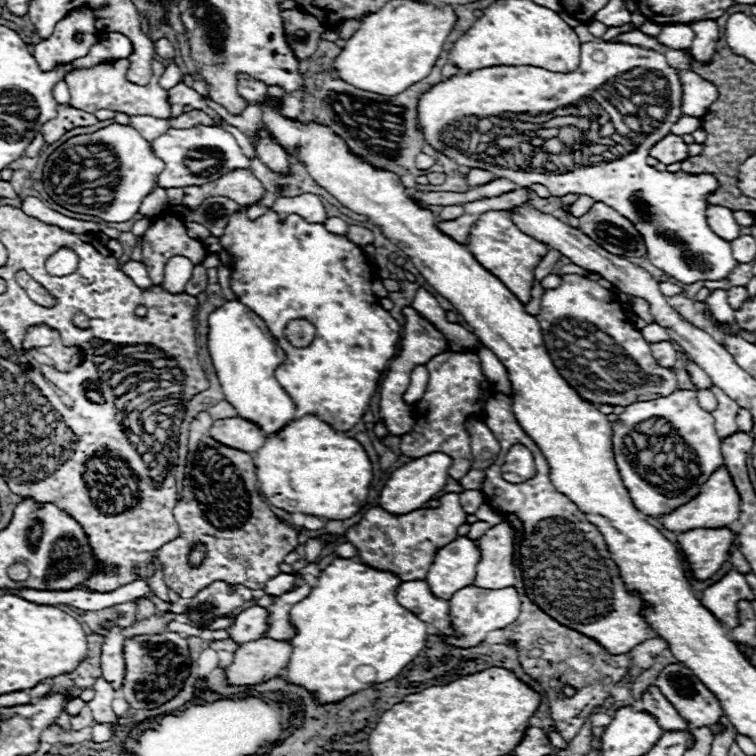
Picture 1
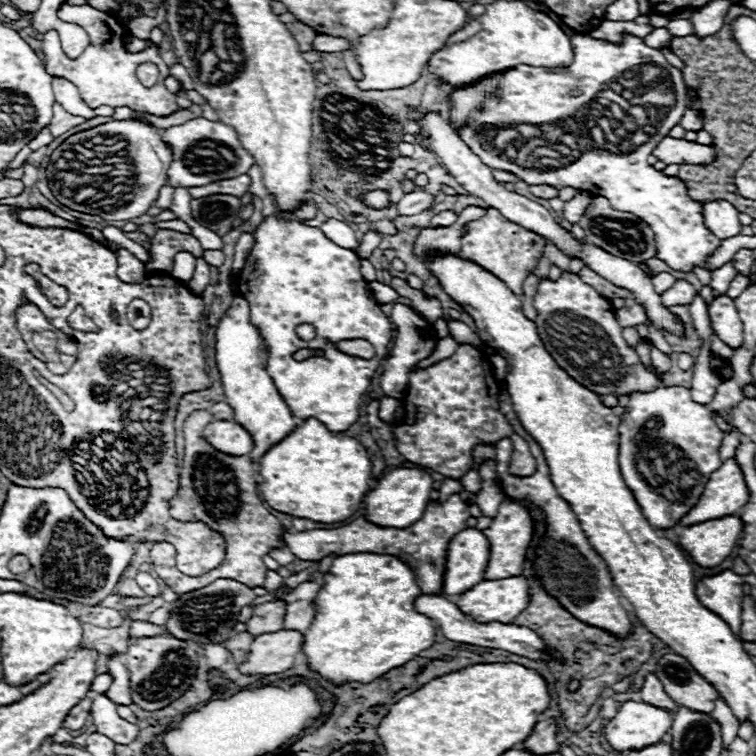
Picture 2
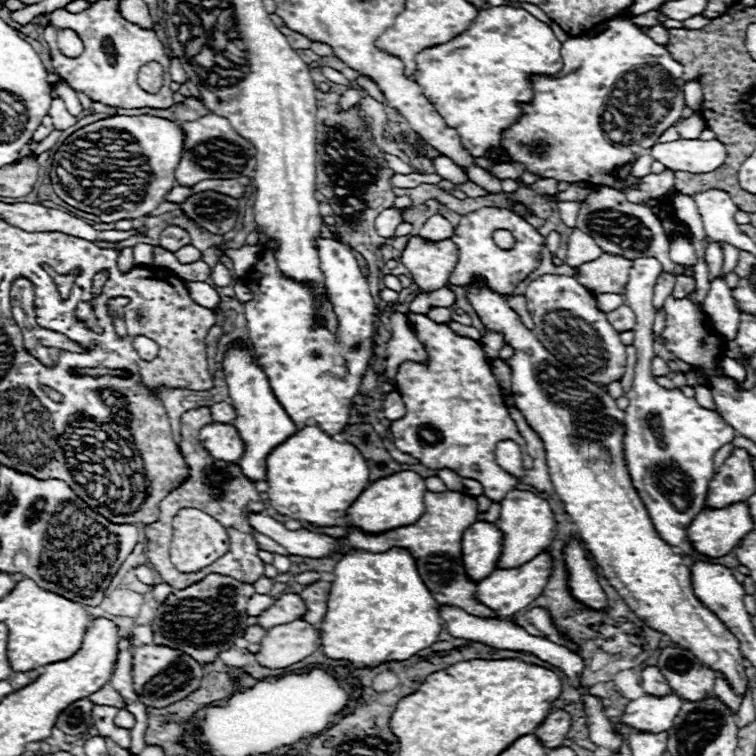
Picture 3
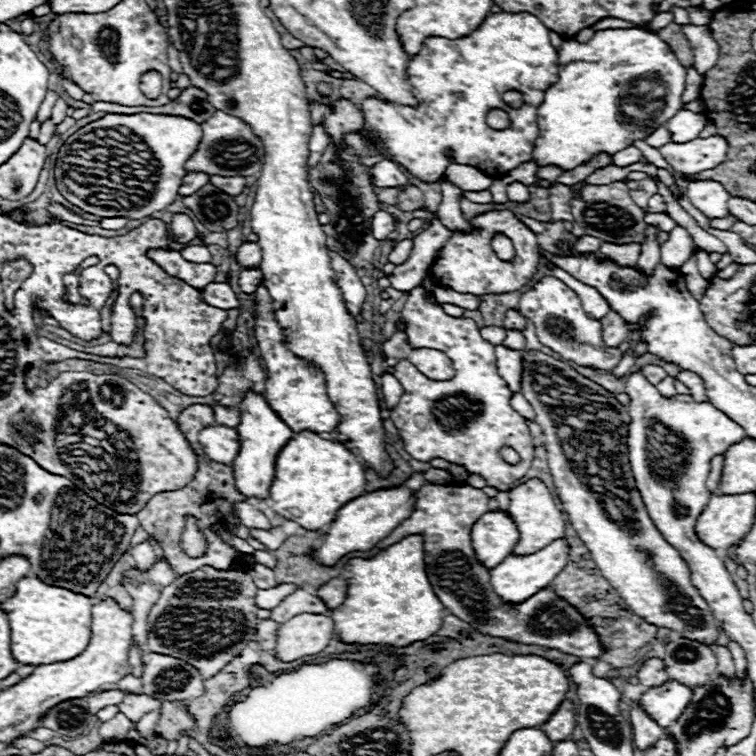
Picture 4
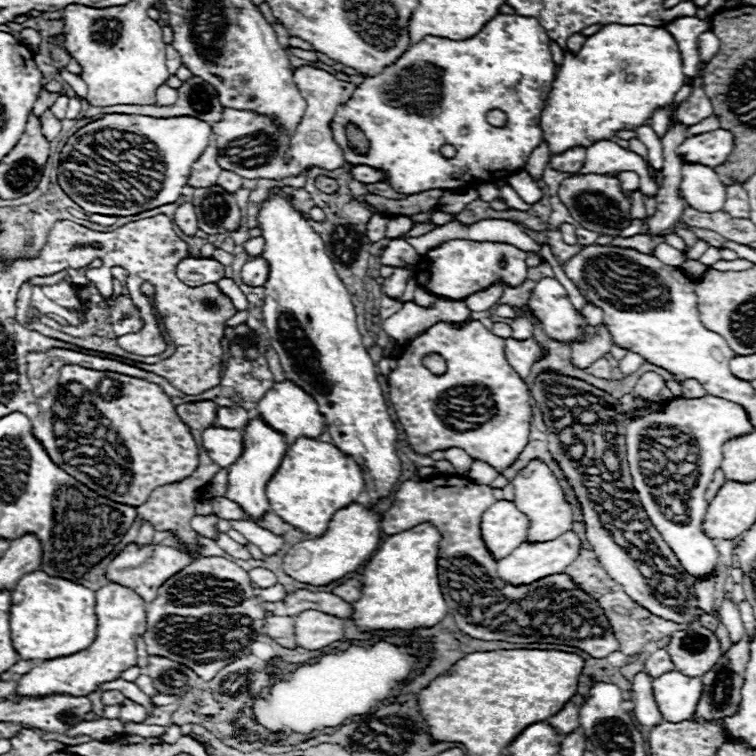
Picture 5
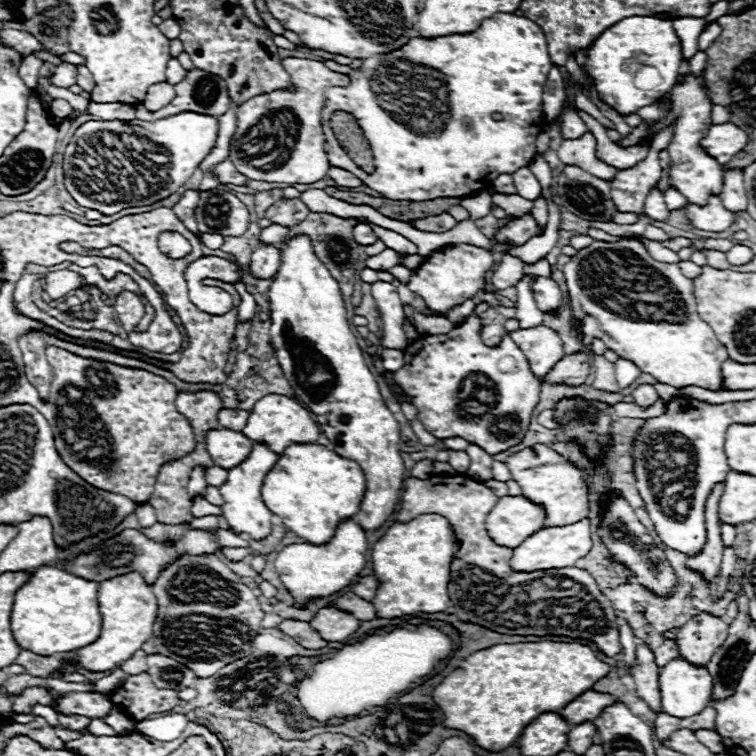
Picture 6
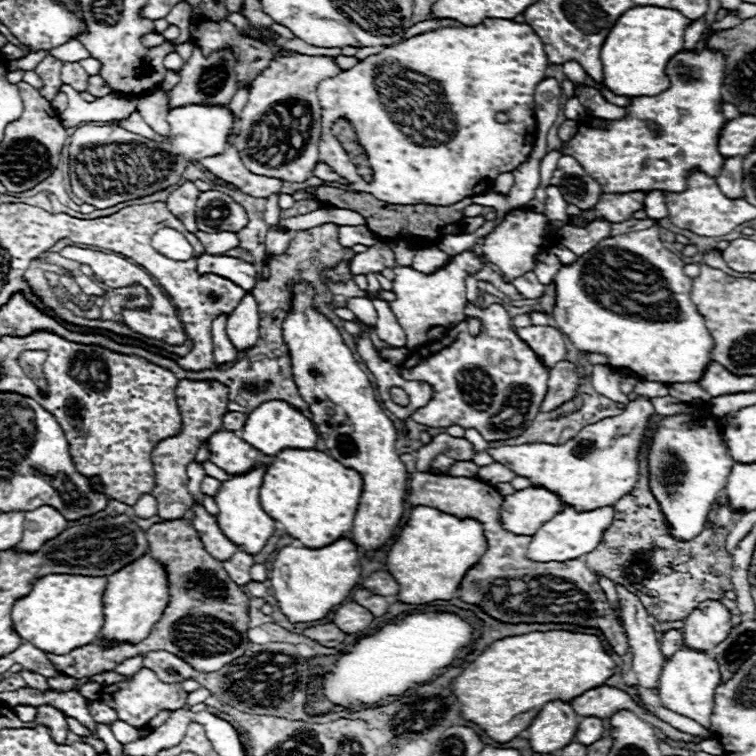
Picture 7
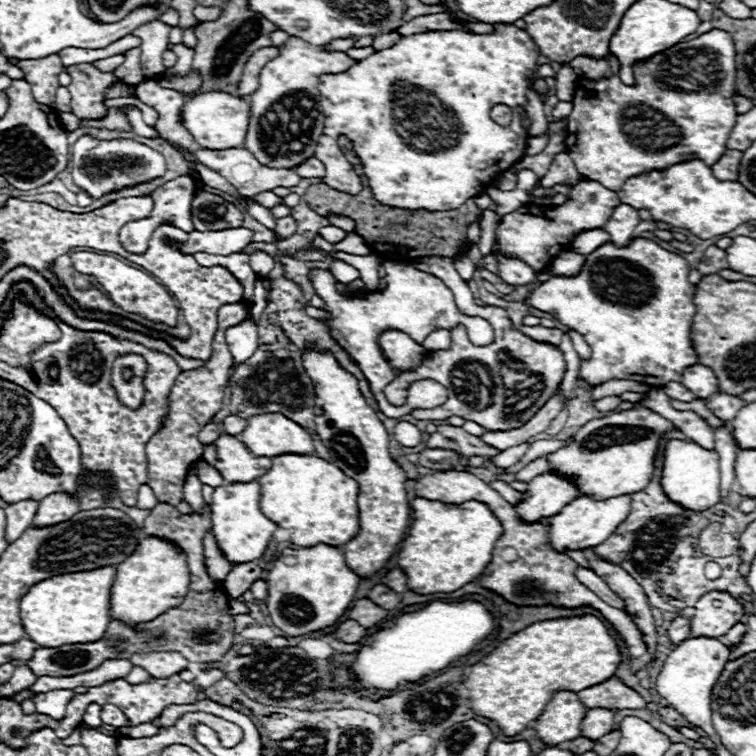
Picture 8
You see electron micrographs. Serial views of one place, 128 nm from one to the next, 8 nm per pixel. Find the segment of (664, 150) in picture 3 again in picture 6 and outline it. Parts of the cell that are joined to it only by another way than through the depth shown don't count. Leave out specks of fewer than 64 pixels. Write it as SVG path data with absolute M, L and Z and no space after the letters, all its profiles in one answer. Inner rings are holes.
M732 122L716 124L708 130L708 134L700 140L700 146L720 164L726 164L748 144L748 134L738 130Z

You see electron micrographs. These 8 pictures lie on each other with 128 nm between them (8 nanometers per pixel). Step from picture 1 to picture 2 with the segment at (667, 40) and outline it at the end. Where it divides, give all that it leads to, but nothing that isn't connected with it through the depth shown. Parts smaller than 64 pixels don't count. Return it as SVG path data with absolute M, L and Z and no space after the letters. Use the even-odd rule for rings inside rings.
M670 20L668 32L670 32L670 36L688 36L694 32L694 28L688 20Z

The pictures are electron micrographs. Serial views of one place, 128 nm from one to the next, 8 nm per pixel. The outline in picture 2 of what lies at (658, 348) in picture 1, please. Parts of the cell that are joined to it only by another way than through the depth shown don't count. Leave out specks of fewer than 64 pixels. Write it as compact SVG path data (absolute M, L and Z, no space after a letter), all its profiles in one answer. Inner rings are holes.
M652 348L652 366L658 370L658 372L666 372L670 368L672 360L670 356L666 356L664 352L660 352L658 348Z

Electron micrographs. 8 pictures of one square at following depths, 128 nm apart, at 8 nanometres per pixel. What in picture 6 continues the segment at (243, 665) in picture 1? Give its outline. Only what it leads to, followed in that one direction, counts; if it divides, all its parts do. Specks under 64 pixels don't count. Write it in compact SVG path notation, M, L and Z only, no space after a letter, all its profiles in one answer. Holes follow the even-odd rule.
M320 608L316 616L310 620L310 626L322 636L326 642L344 642L350 634L358 630L362 622L332 608Z

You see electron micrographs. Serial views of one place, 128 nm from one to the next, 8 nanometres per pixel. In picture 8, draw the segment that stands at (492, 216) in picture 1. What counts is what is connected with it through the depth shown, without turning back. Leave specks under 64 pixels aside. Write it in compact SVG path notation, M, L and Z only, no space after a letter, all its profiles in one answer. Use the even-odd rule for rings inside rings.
M385 261L382 266L386 271L384 277L386 290L378 290L378 292L358 292L352 298L342 298L336 292L336 280L330 272L324 270L312 270L310 278L314 282L316 292L322 296L322 300L326 302L324 310L332 316L332 320L328 320L330 328L332 328L332 336L334 340L344 346L350 356L358 362L360 370L364 372L364 376L370 382L372 394L380 406L380 410L386 416L392 418L400 418L410 414L414 409L430 409L442 405L446 402L446 388L434 380L426 379L414 382L411 386L411 395L408 397L407 404L403 407L392 406L386 396L384 396L384 388L395 379L396 370L387 363L383 356L380 346L378 346L378 336L380 330L400 330L406 332L408 336L412 336L414 342L422 342L430 332L434 330L452 330L458 324L464 324L468 330L469 339L474 344L492 344L494 336L493 330L489 322L476 317L462 314L456 304L454 304L454 294L452 290L436 276L426 274L416 270L412 264L406 262Z

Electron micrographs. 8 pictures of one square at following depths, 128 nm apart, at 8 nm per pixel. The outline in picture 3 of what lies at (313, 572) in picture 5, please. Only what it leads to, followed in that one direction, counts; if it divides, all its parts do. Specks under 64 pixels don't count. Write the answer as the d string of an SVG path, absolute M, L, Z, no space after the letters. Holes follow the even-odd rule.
M410 470L390 474L386 478L372 482L372 486L366 488L364 494L360 494L360 498L348 508L346 522L348 526L356 526L370 534L382 534L392 528L408 526L424 514L424 492L426 492L426 482L420 474Z

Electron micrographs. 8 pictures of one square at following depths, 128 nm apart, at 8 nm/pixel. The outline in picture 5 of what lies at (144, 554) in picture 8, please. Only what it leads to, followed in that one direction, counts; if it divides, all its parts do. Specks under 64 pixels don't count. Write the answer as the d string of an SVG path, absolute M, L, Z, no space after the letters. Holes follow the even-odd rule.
M106 584L96 590L96 640L84 652L44 660L28 674L24 674L16 686L16 698L20 696L50 696L50 694L72 694L72 696L88 696L96 692L98 684L112 682L124 672L126 668L136 664L136 638L146 632L146 604L142 598L120 586L120 584Z

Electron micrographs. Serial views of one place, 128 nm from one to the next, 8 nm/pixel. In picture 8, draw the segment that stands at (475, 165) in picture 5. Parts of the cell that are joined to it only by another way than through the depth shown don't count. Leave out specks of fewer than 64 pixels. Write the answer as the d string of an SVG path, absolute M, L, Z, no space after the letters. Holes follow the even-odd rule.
M494 24L494 32L490 34L472 34L472 32L462 32L462 30L436 30L436 32L422 32L422 34L412 34L402 38L396 46L374 52L372 56L368 56L366 60L356 62L354 66L350 66L346 72L340 74L326 74L320 76L318 82L318 90L322 94L322 112L324 112L324 130L320 134L320 140L316 144L316 156L324 162L326 166L326 176L324 176L324 184L332 186L334 190L344 190L348 194L358 194L362 190L360 178L354 174L350 178L344 180L344 166L348 164L348 160L344 156L334 156L334 140L340 134L346 134L348 140L352 140L354 150L358 154L358 158L362 160L364 166L364 174L370 178L370 188L374 198L384 204L384 206L396 206L396 208L408 208L408 210L416 210L416 208L424 208L424 210L456 210L458 206L462 206L468 198L478 196L484 188L490 186L490 180L494 176L498 176L504 170L510 170L526 152L526 140L528 140L528 132L522 126L522 116L518 112L518 108L526 108L528 98L526 92L532 86L536 74L536 66L538 66L538 56L540 56L540 48L534 44L534 40L530 38L530 34L526 30L516 28L514 24ZM494 104L506 104L514 110L514 120L510 126L498 126L496 122L490 120L490 108Z

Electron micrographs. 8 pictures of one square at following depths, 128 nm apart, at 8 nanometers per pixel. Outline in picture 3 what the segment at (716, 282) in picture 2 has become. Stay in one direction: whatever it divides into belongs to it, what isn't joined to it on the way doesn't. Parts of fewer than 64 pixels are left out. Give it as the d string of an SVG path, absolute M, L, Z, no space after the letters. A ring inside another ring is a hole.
M722 244L724 248L724 266L722 266L722 274L726 276L728 272L734 272L736 262L738 262L738 248L730 246L730 244Z

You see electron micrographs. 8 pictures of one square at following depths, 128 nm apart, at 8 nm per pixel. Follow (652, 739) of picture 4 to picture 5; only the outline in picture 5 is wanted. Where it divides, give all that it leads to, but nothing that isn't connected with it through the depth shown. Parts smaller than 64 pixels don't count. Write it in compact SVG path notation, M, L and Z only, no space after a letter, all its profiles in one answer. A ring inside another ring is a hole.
M646 672L636 674L636 678L632 682L630 698L634 702L632 716L636 718L636 722L644 730L650 730L650 728L654 728L654 726L658 726L662 722L660 710L658 710L658 706L654 702L654 694L652 694L652 678Z

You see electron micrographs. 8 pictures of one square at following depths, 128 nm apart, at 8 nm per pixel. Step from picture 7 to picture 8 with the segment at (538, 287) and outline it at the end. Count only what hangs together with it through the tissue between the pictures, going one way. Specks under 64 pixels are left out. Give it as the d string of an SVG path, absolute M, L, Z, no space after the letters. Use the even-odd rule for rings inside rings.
M498 256L498 268L500 268L500 278L512 286L524 286L536 280L536 272L520 260Z

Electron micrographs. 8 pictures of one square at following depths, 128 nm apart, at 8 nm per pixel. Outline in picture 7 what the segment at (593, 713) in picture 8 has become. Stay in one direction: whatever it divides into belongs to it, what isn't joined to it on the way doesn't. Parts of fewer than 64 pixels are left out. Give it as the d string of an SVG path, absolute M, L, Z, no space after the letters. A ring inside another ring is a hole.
M588 716L588 718L582 718L582 722L578 724L576 734L574 734L574 742L590 746L596 740L600 740L602 734L604 734L604 722L600 718Z

